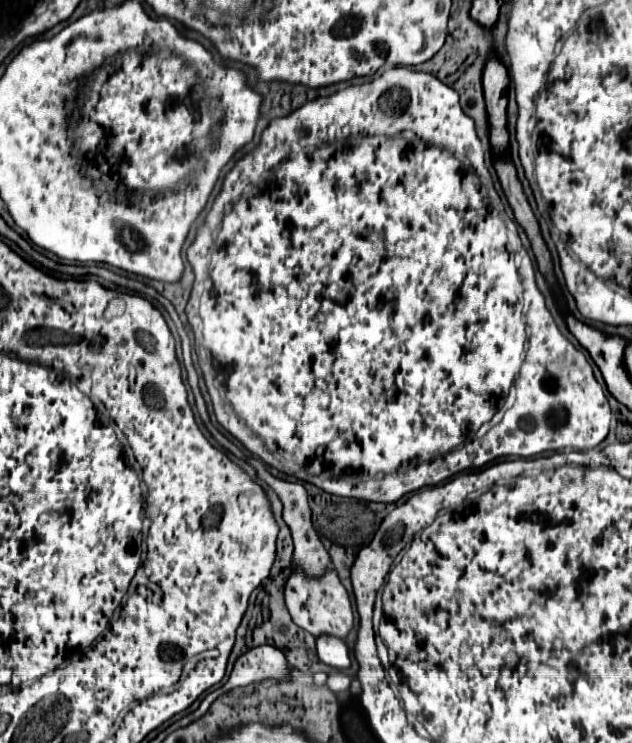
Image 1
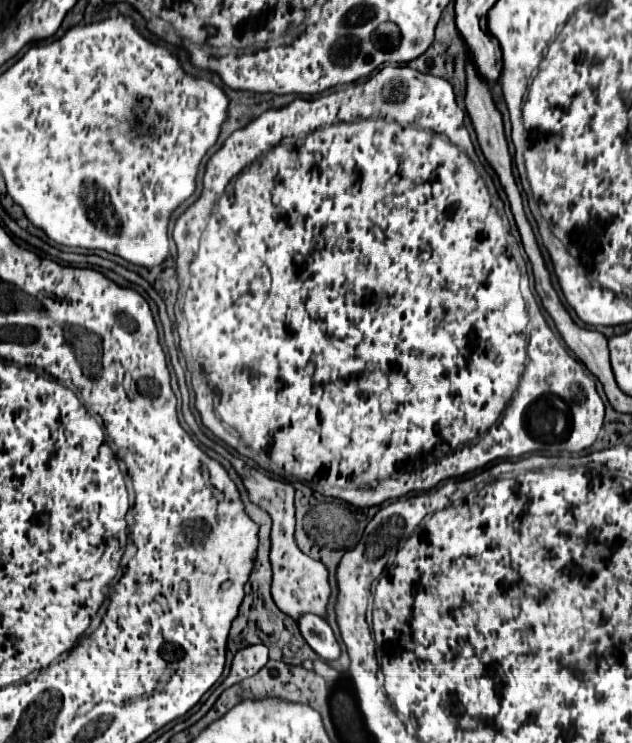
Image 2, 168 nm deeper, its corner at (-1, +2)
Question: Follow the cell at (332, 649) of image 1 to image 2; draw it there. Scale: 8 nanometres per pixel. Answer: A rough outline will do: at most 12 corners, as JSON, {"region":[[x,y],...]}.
{"region":[[320,616],[298,620],[304,640],[326,662],[340,658],[340,644]]}

